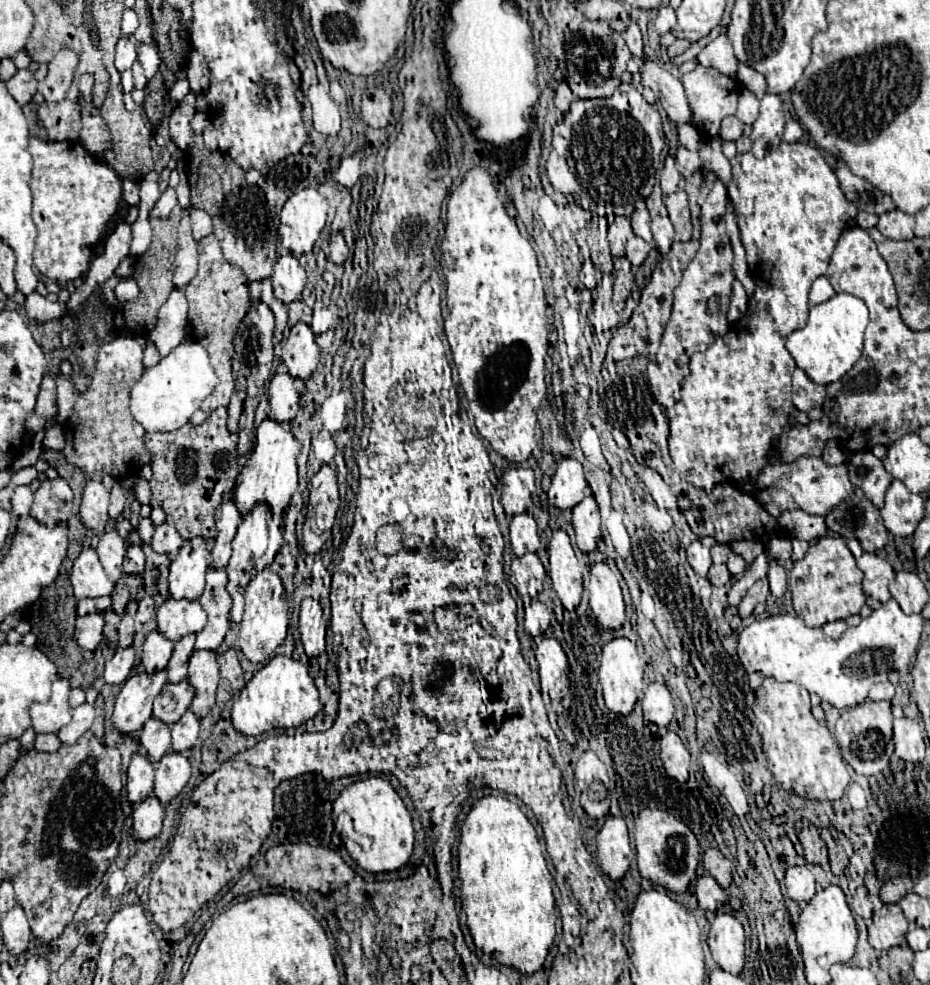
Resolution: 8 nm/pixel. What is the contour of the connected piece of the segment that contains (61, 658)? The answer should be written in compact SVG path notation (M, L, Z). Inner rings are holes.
M64 560L64 566L60 570L60 576L42 590L42 596L28 606L26 610L26 620L32 626L32 634L38 638L38 648L54 660L58 674L70 682L72 688L82 688L88 690L94 680L100 676L100 668L96 668L96 662L80 662L82 658L82 648L74 640L74 620L76 620L76 598L70 588L70 560Z

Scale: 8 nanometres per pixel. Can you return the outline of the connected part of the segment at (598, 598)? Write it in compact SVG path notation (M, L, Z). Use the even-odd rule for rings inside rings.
M604 562L592 566L588 592L590 592L590 608L598 624L606 630L622 628L626 620L626 604L622 598L618 578Z

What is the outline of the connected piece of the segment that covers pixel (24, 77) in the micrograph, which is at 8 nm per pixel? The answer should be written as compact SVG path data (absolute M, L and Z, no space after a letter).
M18 70L18 72L6 82L6 88L8 88L10 96L12 96L20 106L24 106L24 104L28 104L28 102L32 100L32 96L36 94L36 86L38 86L38 82L36 82L36 78L34 78L34 74L32 74L30 70Z

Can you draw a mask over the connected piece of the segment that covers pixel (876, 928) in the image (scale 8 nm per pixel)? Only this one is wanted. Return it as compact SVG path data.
M874 896L874 916L868 926L870 944L878 950L888 950L892 946L904 944L908 932L908 920L904 918L898 904L884 904Z

